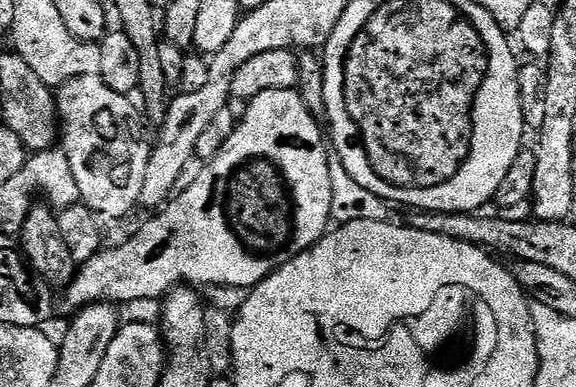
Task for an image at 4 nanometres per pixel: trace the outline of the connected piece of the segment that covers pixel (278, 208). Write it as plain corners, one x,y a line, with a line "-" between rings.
295,88
269,89
259,92
256,97
246,101
244,108
247,109
244,110
243,117
239,120
239,125
224,138
223,145
215,152
215,157
196,174
195,181
183,193
180,191
174,198
168,199
167,203
162,205
152,215
156,216
152,220
145,221
136,230
135,236
129,237
120,248
104,247
102,250
96,252
94,256
89,257
78,265
77,271
70,277
69,283
66,285
66,287
68,286
67,304
71,307
71,310
78,310
87,307
88,304
97,304
100,302
114,302
116,305
119,305
127,304
130,300
157,299
156,301
158,301
160,298
166,297
167,293
172,291
180,282
186,282
191,286
200,286
199,284
224,284
227,288
250,290
259,283
261,279
260,274
274,272
282,264
286,264
287,261
293,259
295,256
300,256
306,248
313,247
318,240
323,239
325,233
328,231
327,224
329,225
329,221
331,220
330,180
329,169
326,165
326,152
329,148
325,143
325,132
323,136
318,122
311,117
311,112
307,109
306,102
297,93
298,91

